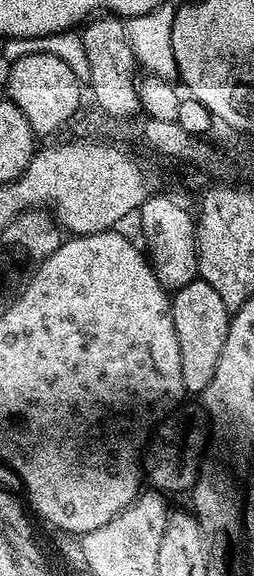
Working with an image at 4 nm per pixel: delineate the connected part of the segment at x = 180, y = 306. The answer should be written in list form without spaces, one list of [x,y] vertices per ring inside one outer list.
[[[196,279],[189,286],[174,289],[171,296],[173,330],[177,330],[177,346],[181,346],[181,382],[188,393],[202,394],[217,371],[225,334],[229,334],[232,313],[221,302],[217,290],[209,282]]]

